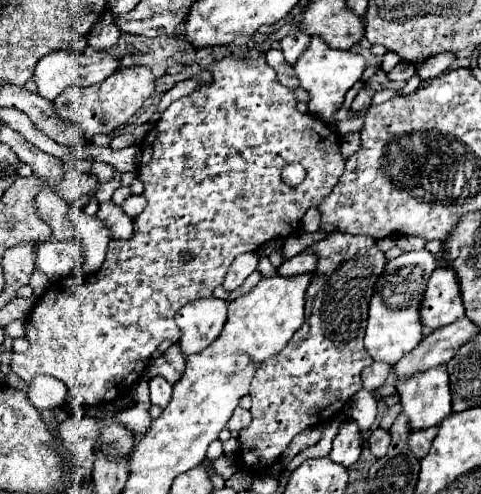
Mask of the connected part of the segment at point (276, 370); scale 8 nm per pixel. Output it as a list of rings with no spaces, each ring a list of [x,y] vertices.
[[[329,233],[323,241],[317,241],[311,245],[319,255],[319,263],[313,275],[313,283],[307,289],[305,297],[305,323],[303,327],[293,335],[293,339],[287,343],[287,347],[265,361],[251,383],[251,415],[253,421],[249,427],[239,431],[239,443],[241,443],[241,463],[247,465],[247,469],[253,475],[267,475],[269,467],[283,455],[291,439],[301,433],[307,427],[313,425],[325,425],[337,417],[345,409],[345,405],[353,399],[353,395],[363,389],[361,385],[361,371],[373,363],[369,357],[363,337],[367,327],[367,307],[373,295],[373,287],[377,277],[381,275],[387,259],[383,251],[375,245],[373,237],[365,235],[345,235],[345,233]]]

